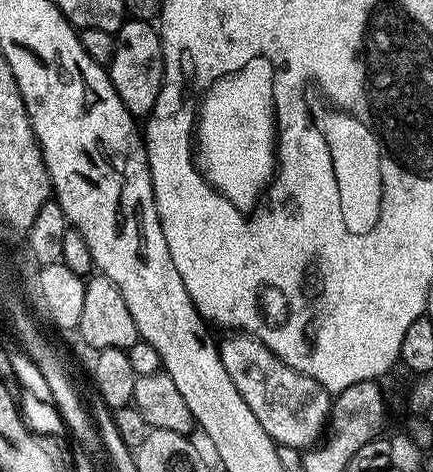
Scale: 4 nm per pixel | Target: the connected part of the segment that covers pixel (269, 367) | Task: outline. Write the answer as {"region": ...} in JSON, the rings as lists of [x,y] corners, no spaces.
{"region":[[[237,331],[220,338],[219,348],[223,367],[227,367],[227,375],[231,375],[231,383],[239,387],[239,395],[243,395],[263,431],[267,431],[278,446],[304,451],[322,436],[329,420],[330,390],[280,361],[256,336]]]}

